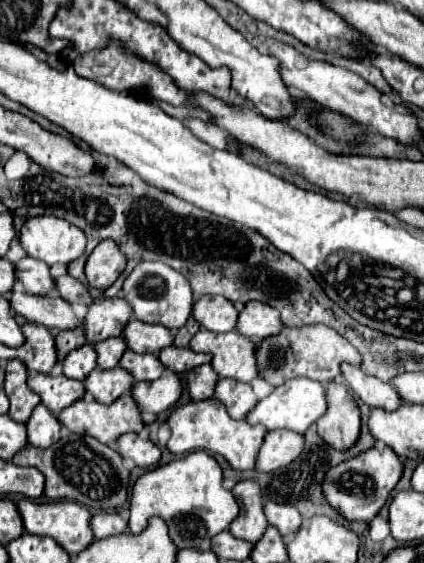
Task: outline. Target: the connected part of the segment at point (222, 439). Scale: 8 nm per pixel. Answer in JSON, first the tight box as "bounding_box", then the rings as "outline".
{"bounding_box":[166,398,266,470],"outline":[[[204,398],[198,402],[188,402],[184,406],[176,406],[170,416],[166,418],[166,424],[170,428],[170,438],[166,442],[166,448],[172,454],[188,454],[190,450],[206,450],[212,454],[220,454],[228,460],[228,464],[234,470],[252,470],[254,468],[254,460],[256,460],[256,452],[264,440],[264,432],[266,428],[256,424],[250,426],[244,420],[234,420],[228,416],[224,404],[220,404],[220,400],[216,398]]]}

